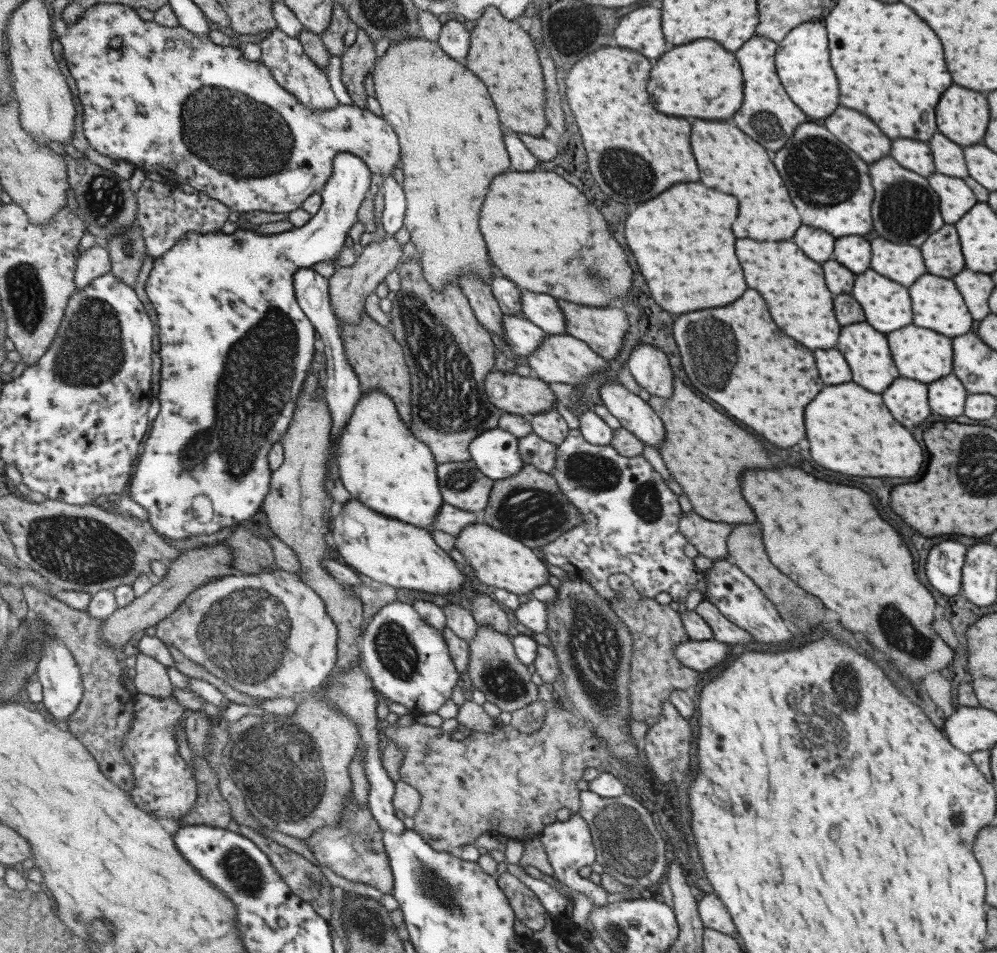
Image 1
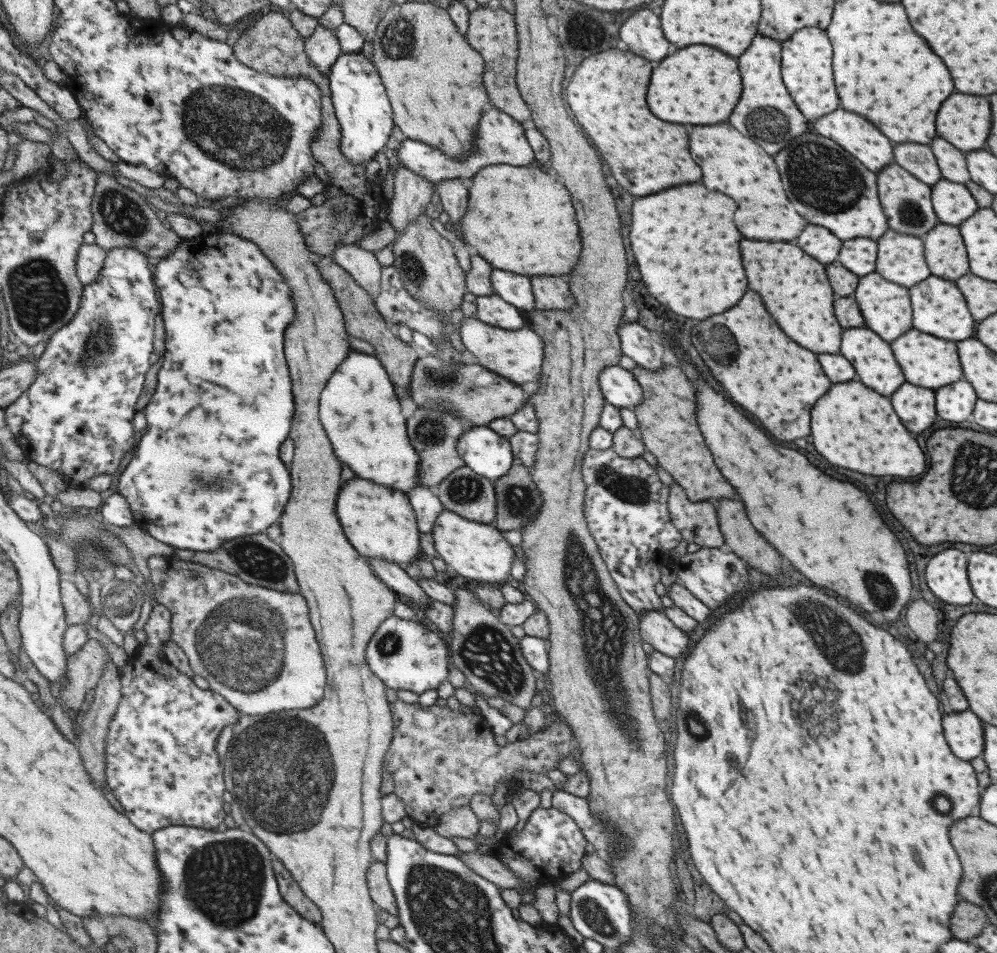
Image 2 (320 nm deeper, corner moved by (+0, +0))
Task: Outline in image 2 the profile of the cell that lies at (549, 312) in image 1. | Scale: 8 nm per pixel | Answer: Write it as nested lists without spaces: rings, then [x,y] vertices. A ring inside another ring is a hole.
[[[493,268],[490,273],[491,286],[497,296],[524,314],[535,309],[529,277]]]

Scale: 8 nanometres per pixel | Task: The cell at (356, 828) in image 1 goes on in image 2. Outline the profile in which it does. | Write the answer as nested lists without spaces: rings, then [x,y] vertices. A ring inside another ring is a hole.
[[[374,858],[374,864],[370,867],[370,872],[368,872],[368,884],[376,905],[386,912],[400,916],[397,904],[398,898],[395,896],[394,888],[391,886],[385,862]]]

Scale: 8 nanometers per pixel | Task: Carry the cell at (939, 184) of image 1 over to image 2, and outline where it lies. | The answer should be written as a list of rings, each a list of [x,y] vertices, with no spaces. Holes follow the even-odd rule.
[[[939,180],[930,188],[932,210],[941,224],[957,226],[978,210],[977,203],[963,184]]]

